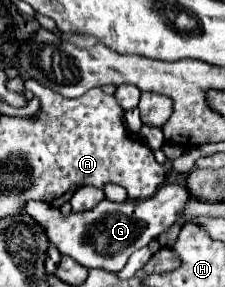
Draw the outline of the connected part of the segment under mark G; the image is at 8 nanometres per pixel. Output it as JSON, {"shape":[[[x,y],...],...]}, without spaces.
{"shape":[[[166,185],[166,187],[160,187],[150,199],[144,199],[144,201],[114,203],[114,201],[102,199],[94,209],[82,211],[82,213],[72,211],[70,215],[64,215],[60,209],[52,207],[46,201],[30,201],[26,203],[26,213],[44,229],[50,243],[56,245],[62,255],[72,257],[82,267],[86,267],[86,259],[98,259],[96,267],[108,271],[114,267],[110,261],[112,257],[124,259],[124,265],[126,265],[128,257],[134,251],[146,247],[152,239],[156,239],[162,231],[166,231],[166,227],[174,223],[174,219],[178,217],[186,201],[188,201],[186,189],[178,185]]]}

